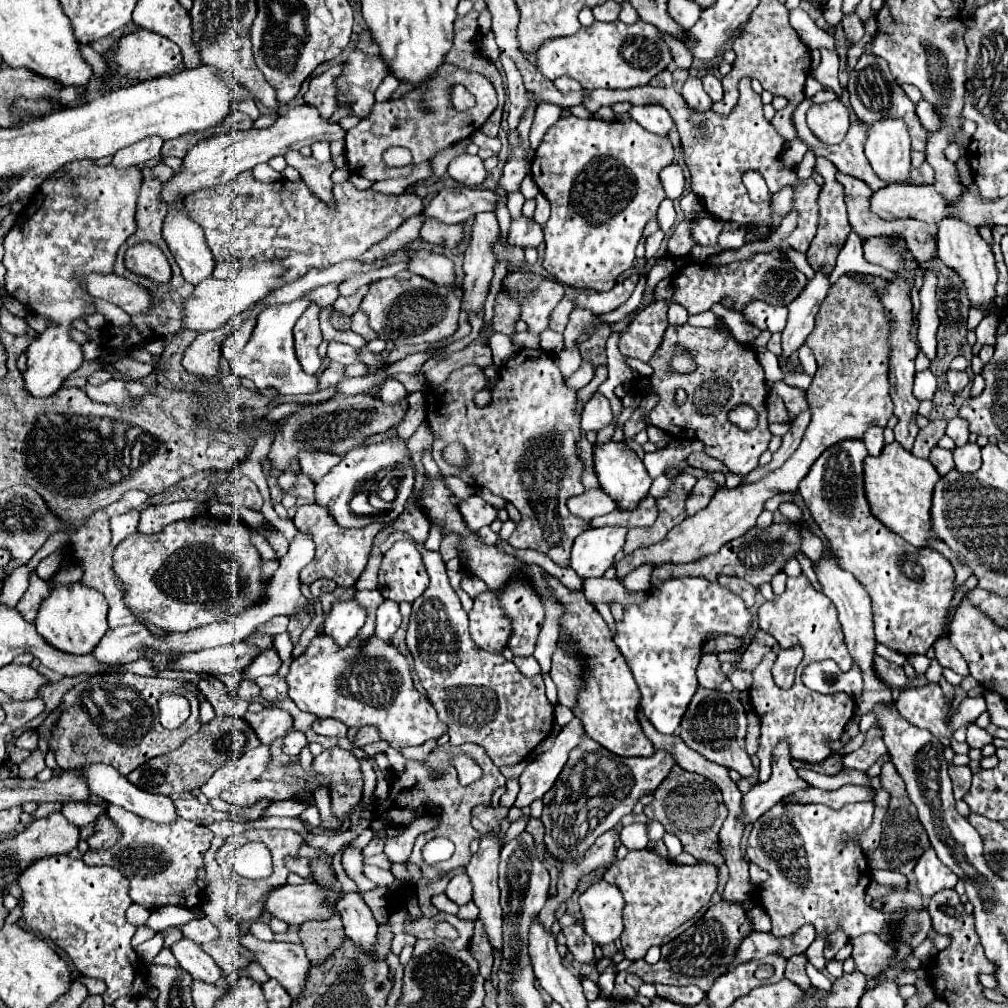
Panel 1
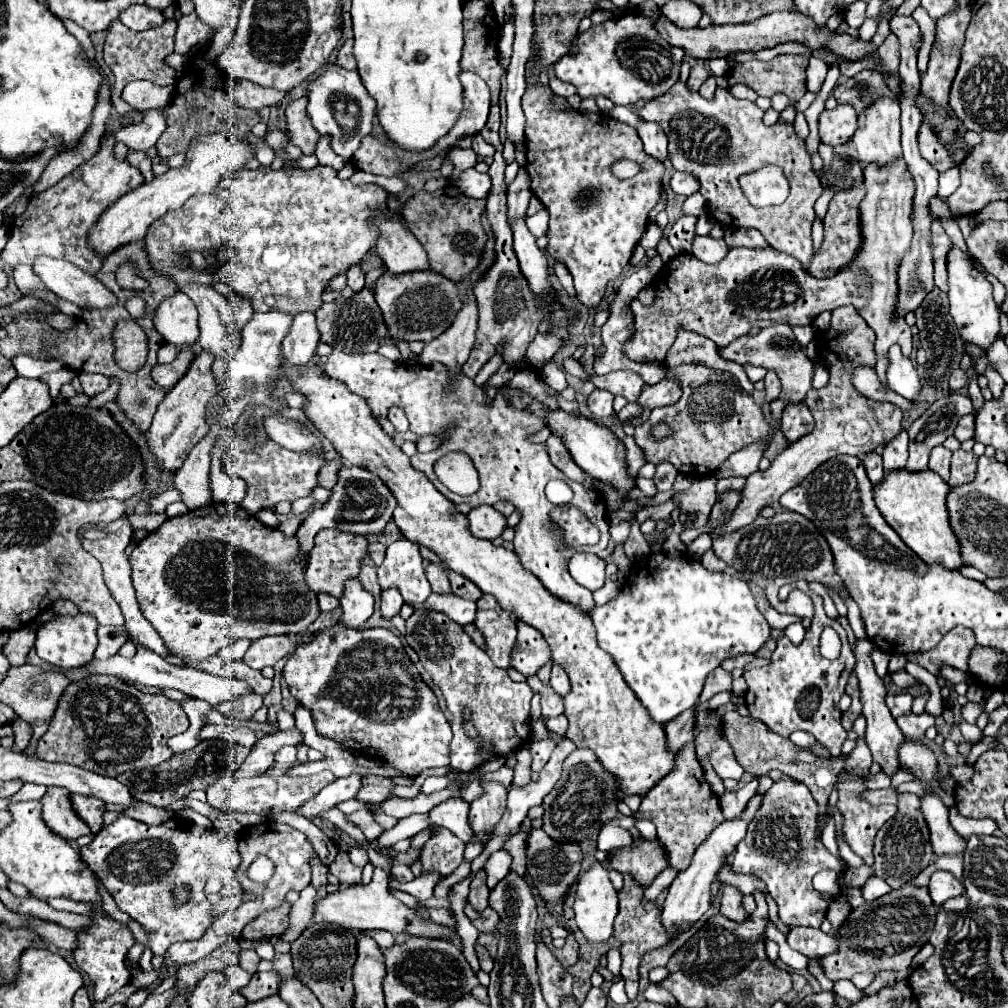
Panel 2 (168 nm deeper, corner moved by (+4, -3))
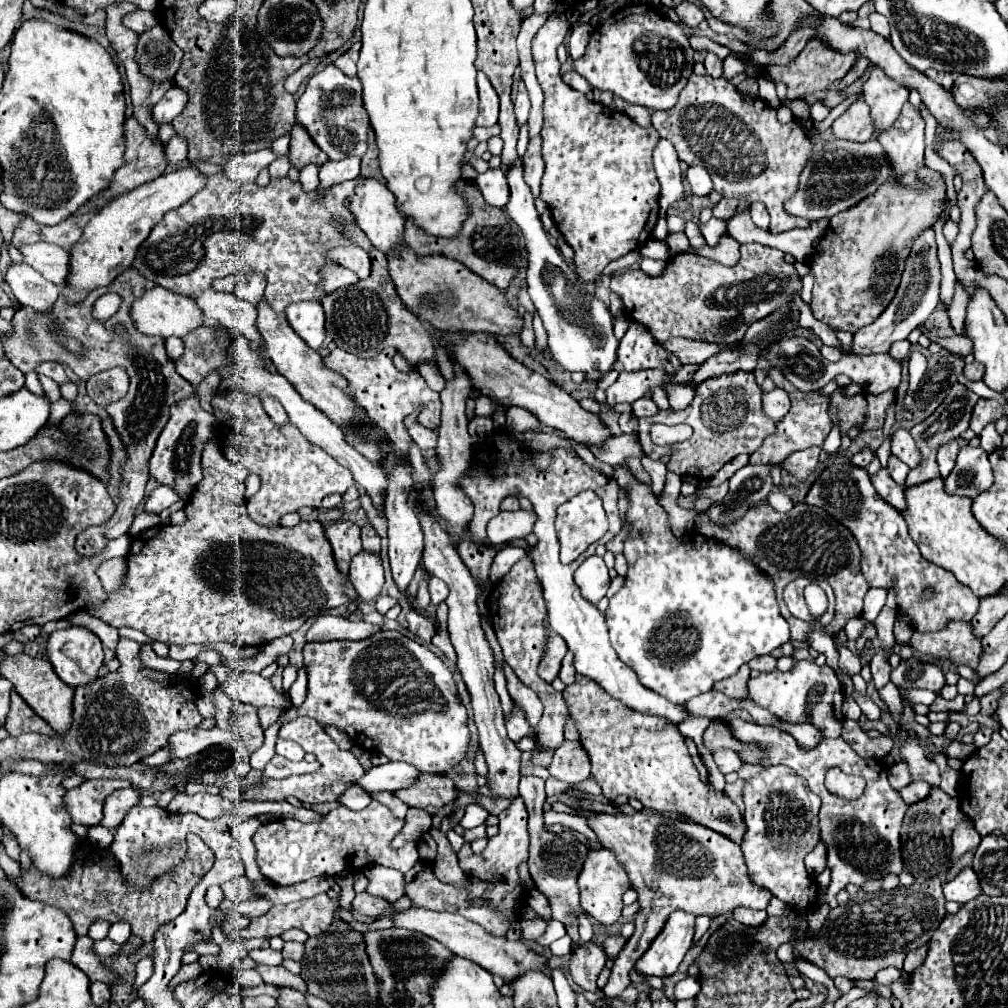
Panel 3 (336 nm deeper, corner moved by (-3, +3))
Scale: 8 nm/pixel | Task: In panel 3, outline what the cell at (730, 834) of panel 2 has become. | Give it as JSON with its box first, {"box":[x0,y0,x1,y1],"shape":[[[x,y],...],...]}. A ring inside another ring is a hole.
{"box":[634,910,696,976],"shape":[[[682,910],[670,914],[664,930],[658,934],[656,942],[652,942],[646,954],[636,962],[634,970],[642,976],[672,976],[692,946],[694,920],[696,918],[692,914]]]}

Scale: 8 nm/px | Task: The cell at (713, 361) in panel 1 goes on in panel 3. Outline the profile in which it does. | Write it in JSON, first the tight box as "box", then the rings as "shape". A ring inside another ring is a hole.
{"box":[638,372,776,480],"shape":[[[734,372],[722,374],[718,378],[710,378],[696,386],[696,396],[686,410],[660,410],[656,416],[640,418],[638,440],[646,456],[658,460],[664,454],[670,454],[668,470],[684,476],[690,474],[698,480],[712,478],[728,460],[738,454],[752,454],[760,448],[762,440],[776,430],[776,424],[762,412],[762,390],[754,380],[752,372]],[[652,424],[688,424],[692,426],[694,434],[672,446],[656,446],[650,440],[650,426]]]}

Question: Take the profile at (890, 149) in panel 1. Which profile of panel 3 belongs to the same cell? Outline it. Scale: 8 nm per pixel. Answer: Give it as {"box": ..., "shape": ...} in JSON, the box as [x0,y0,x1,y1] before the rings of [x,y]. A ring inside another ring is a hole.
{"box":[862,66,908,134],"shape":[[[878,66],[872,68],[868,80],[862,86],[864,100],[872,110],[872,118],[876,122],[876,134],[890,128],[898,118],[904,102],[908,102],[906,86],[898,86],[892,78],[886,78]]]}

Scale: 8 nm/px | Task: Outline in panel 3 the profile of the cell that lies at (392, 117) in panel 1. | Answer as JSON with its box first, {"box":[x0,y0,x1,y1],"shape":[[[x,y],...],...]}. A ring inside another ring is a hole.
{"box":[476,72,498,126],"shape":[[[478,72],[478,92],[480,92],[480,116],[476,126],[494,126],[498,122],[498,94],[494,92],[486,74]]]}

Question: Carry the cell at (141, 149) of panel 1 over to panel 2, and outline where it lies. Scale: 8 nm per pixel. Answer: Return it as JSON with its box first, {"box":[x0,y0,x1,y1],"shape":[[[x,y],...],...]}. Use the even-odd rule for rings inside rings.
{"box":[115,110,167,152],"shape":[[[155,110],[155,112],[147,112],[145,120],[137,126],[125,126],[119,130],[119,134],[115,134],[123,144],[127,144],[129,150],[133,152],[147,152],[149,148],[155,146],[155,142],[159,140],[159,136],[163,134],[163,130],[167,128],[165,118]]]}

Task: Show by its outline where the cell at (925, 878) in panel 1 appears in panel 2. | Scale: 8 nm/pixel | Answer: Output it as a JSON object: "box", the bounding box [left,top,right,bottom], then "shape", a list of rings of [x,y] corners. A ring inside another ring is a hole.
{"box":[927,870,963,906],"shape":[[[945,870],[933,872],[927,888],[929,888],[929,896],[931,896],[931,900],[933,900],[935,906],[941,906],[945,900],[963,894],[963,884],[957,882],[953,878],[953,874],[945,872]]]}

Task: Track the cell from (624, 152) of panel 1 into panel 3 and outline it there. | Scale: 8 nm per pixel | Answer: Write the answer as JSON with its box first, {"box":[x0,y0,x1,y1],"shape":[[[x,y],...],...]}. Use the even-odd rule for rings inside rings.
{"box":[532,12,660,282],"shape":[[[554,12],[550,20],[538,30],[532,42],[532,54],[536,60],[536,76],[544,90],[544,128],[542,128],[542,156],[546,162],[546,172],[540,184],[540,198],[548,204],[558,230],[564,234],[566,242],[574,250],[576,272],[588,280],[596,282],[602,270],[616,258],[640,248],[650,238],[658,222],[658,178],[652,166],[652,150],[660,140],[660,134],[648,126],[642,128],[630,120],[624,112],[606,108],[598,102],[588,102],[582,92],[566,86],[560,78],[560,62],[556,58],[556,48],[564,42],[570,24],[564,14]]]}

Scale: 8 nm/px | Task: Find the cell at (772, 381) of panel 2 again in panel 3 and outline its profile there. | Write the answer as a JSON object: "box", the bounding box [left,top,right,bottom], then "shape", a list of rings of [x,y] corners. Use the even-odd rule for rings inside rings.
{"box":[762,388,790,422],"shape":[[[774,388],[772,392],[766,392],[762,398],[762,410],[768,418],[774,422],[780,422],[788,410],[790,410],[790,398],[782,388]]]}

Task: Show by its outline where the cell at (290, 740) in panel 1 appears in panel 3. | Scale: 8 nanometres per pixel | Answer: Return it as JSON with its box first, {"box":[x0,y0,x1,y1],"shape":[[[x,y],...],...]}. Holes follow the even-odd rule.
{"box":[276,738,304,762],"shape":[[[278,738],[278,742],[276,742],[276,754],[284,756],[284,758],[288,758],[292,762],[300,762],[304,758],[302,746],[298,746],[292,740],[282,740],[282,738]]]}

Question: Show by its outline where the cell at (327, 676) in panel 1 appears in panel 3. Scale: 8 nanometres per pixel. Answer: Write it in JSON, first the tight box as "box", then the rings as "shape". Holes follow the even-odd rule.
{"box":[296,630,470,774],"shape":[[[388,630],[362,642],[308,642],[304,646],[304,666],[308,670],[308,696],[296,708],[298,716],[310,716],[320,724],[334,724],[350,738],[356,736],[356,744],[368,752],[408,762],[420,772],[444,774],[466,756],[470,744],[466,708],[458,696],[450,668],[424,644]]]}

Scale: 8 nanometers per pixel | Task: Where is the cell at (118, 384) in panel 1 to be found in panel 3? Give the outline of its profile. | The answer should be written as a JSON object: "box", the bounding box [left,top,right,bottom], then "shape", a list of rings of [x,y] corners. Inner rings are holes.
{"box":[34,362,68,384],"shape":[[[40,362],[40,364],[34,368],[34,372],[36,372],[36,374],[46,374],[48,378],[52,378],[52,380],[58,382],[58,384],[68,382],[68,376],[66,376],[62,364],[58,364],[58,362]]]}

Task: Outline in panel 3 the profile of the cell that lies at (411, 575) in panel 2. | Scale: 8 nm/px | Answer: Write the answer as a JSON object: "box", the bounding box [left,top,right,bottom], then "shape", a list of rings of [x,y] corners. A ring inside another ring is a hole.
{"box":[430,578,450,606],"shape":[[[430,578],[430,596],[432,596],[432,604],[434,606],[438,606],[438,604],[442,604],[446,598],[448,598],[448,594],[450,594],[450,590],[448,590],[448,586],[446,586],[446,582],[442,582],[440,578]]]}

